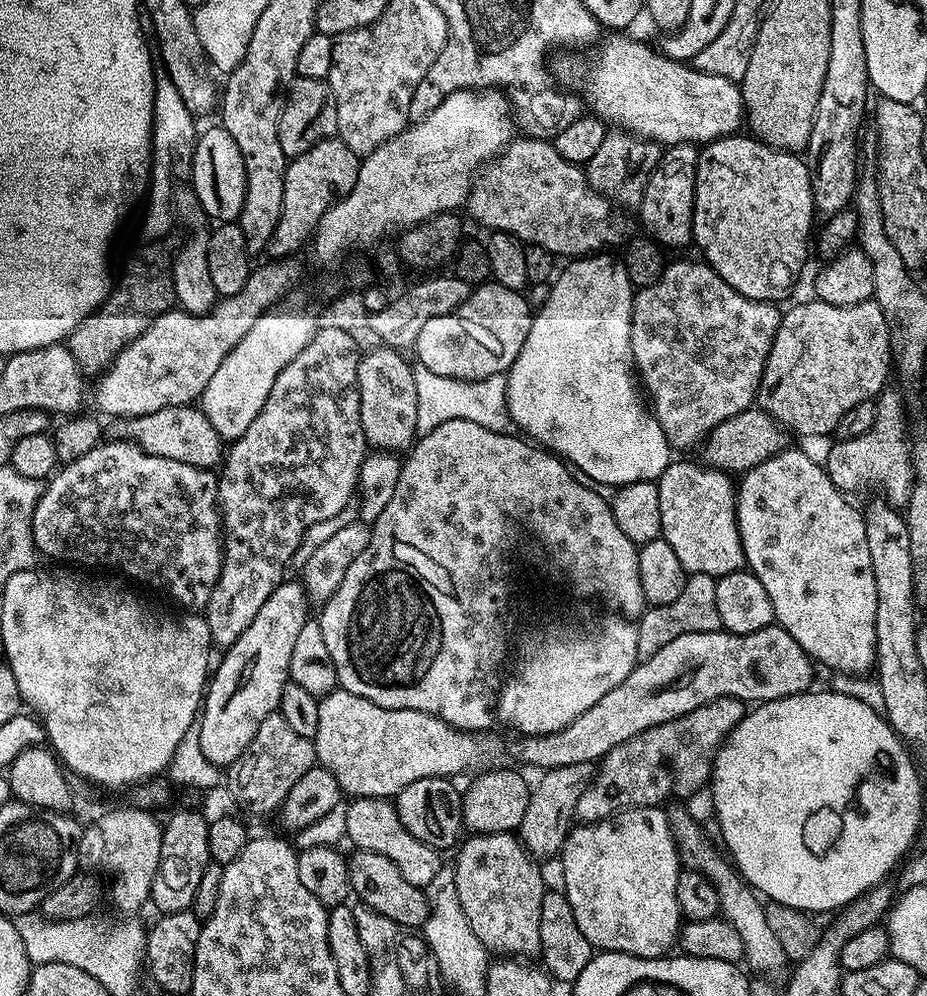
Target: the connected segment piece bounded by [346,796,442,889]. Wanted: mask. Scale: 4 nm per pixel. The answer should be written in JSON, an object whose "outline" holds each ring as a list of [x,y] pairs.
{"outline":[[[358,796],[351,803],[346,807],[347,839],[353,840],[359,851],[382,854],[382,858],[390,858],[390,862],[394,862],[394,866],[402,870],[402,876],[408,882],[414,882],[414,886],[427,889],[428,884],[434,882],[434,878],[441,870],[441,853],[426,846],[426,842],[418,842],[418,838],[414,838],[414,834],[410,834],[406,826],[402,826],[402,818],[398,818],[398,810],[391,799]]]}

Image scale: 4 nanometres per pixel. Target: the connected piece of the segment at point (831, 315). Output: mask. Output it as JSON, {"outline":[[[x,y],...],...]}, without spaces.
{"outline":[[[809,298],[780,318],[762,370],[755,407],[789,433],[824,436],[835,433],[846,410],[885,390],[890,372],[890,327],[875,299],[854,306],[834,306]]]}

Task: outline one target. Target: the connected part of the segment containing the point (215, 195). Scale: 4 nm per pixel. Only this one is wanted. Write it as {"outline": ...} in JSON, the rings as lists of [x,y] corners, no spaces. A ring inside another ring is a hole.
{"outline":[[[223,126],[208,128],[199,133],[192,156],[192,181],[190,187],[196,194],[199,211],[212,222],[239,221],[242,202],[246,194],[246,166],[242,162],[242,150],[230,138]]]}

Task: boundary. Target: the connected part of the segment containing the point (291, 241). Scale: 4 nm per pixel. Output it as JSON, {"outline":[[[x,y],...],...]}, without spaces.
{"outline":[[[338,138],[323,140],[306,154],[291,157],[284,169],[284,189],[282,190],[282,214],[278,218],[278,226],[274,226],[274,234],[266,249],[272,258],[292,258],[300,247],[311,241],[320,219],[326,214],[328,207],[341,194],[348,192],[358,182],[358,170],[361,157],[346,146]]]}

